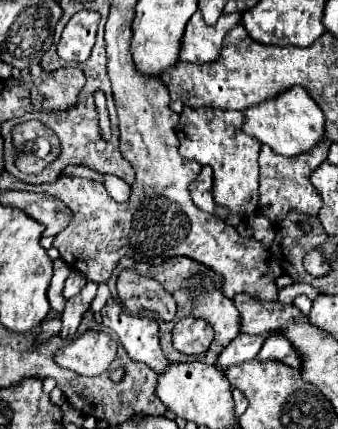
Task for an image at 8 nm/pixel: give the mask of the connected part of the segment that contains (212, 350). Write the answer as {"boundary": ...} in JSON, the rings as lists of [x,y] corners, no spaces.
{"boundary":[[[124,257],[124,259],[118,263],[118,267],[114,269],[112,277],[108,279],[110,291],[116,289],[116,277],[118,277],[118,273],[124,271],[124,269],[136,269],[136,271],[144,273],[146,277],[158,279],[158,281],[166,287],[166,291],[170,291],[170,293],[174,295],[174,299],[176,299],[176,303],[178,303],[176,319],[194,315],[194,317],[206,317],[206,319],[212,323],[214,333],[216,333],[216,335],[214,335],[214,341],[212,341],[212,345],[208,347],[206,353],[200,353],[200,355],[198,355],[198,361],[208,363],[208,365],[210,365],[210,363],[216,363],[220,351],[240,333],[240,315],[238,315],[234,303],[232,303],[228,297],[222,295],[222,289],[220,289],[220,287],[222,287],[222,279],[220,279],[214,271],[210,271],[208,267],[202,267],[202,263],[198,263],[198,261],[194,261],[194,259],[188,259],[188,257],[172,257],[172,259],[168,259],[168,261],[164,261],[164,263],[160,263],[160,265],[156,267],[156,265],[148,265],[148,263],[138,263],[138,261],[134,261],[132,257]]]}

